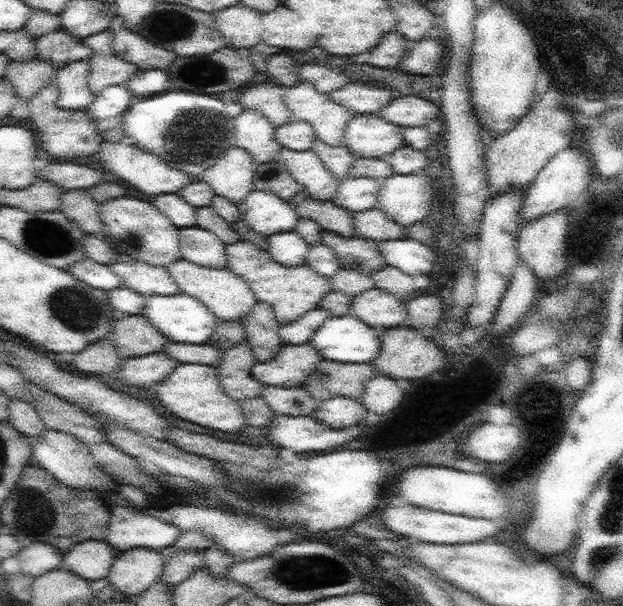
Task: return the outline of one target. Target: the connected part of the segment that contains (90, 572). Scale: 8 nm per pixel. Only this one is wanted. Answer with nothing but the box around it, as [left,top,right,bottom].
[59,540,117,580]

